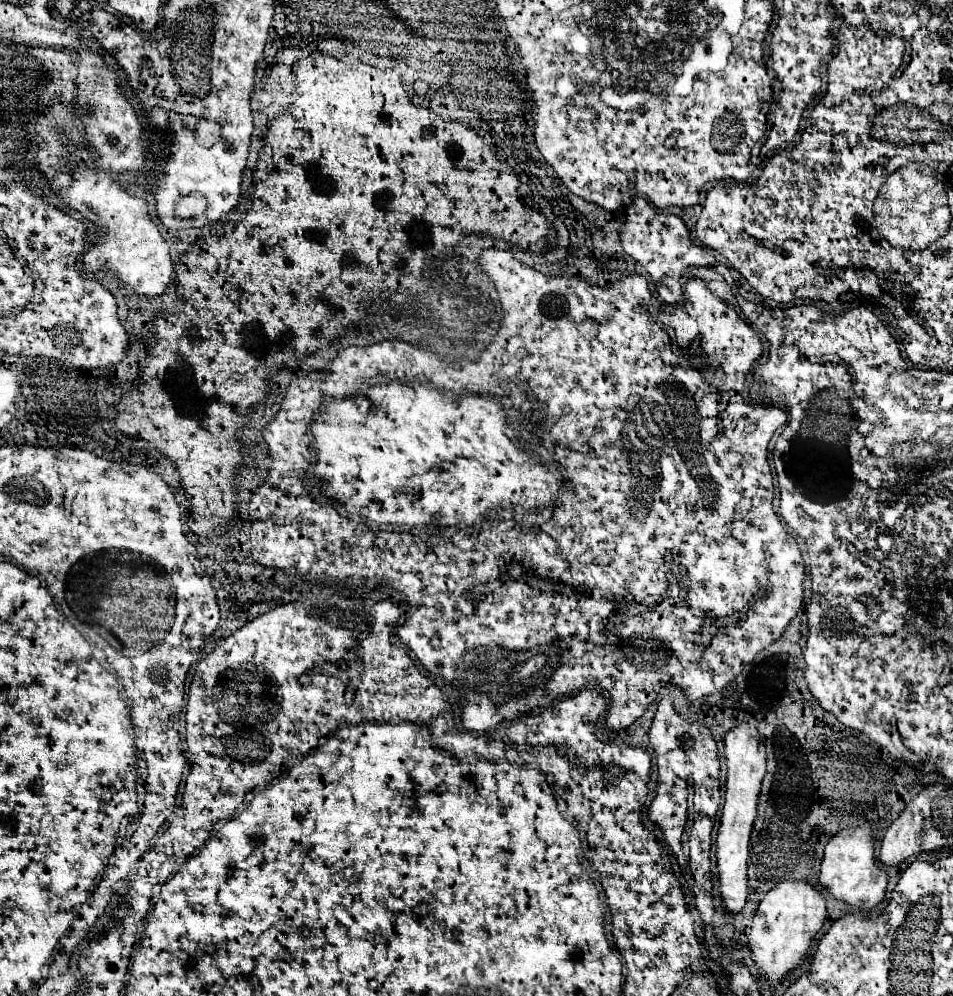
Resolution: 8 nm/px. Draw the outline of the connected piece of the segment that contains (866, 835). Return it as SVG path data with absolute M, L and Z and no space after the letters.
M858 823L858 827L852 827L848 831L842 831L840 835L832 837L824 849L824 859L820 865L820 877L818 883L826 887L826 891L848 905L860 905L866 909L874 909L882 903L886 893L888 875L886 871L876 865L874 861L874 839L872 839L872 827L870 823Z

